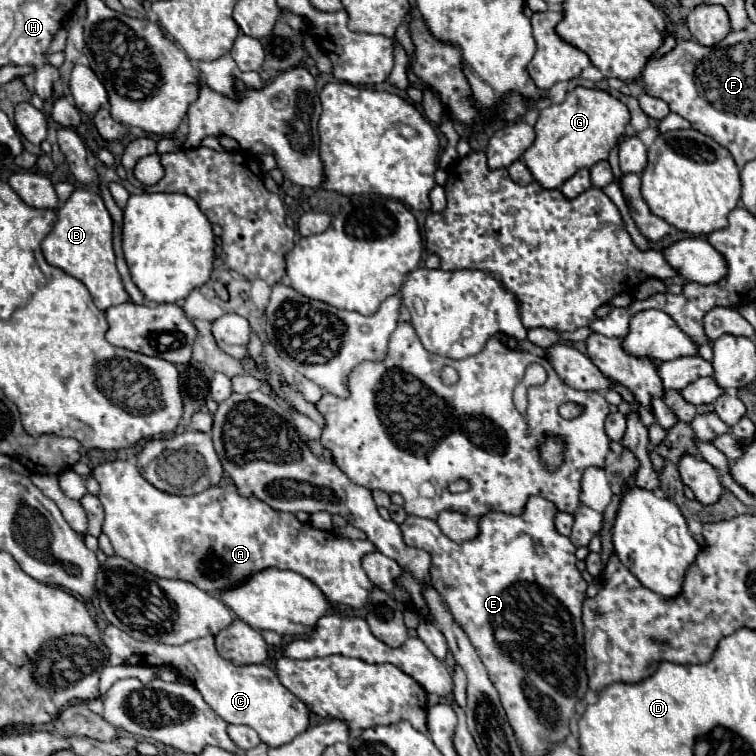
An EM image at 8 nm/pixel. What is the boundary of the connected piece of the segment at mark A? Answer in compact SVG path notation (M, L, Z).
M132 461L102 463L94 469L94 477L100 483L98 495L106 513L102 531L110 537L116 555L128 559L136 567L156 577L182 579L194 583L202 591L218 593L224 587L238 585L238 581L244 581L248 575L260 569L278 567L278 569L296 571L312 579L312 583L316 583L316 587L324 591L324 597L330 603L348 605L352 609L362 607L368 599L368 593L372 591L372 583L360 565L360 559L376 549L368 539L350 541L350 539L336 537L332 531L314 529L310 523L300 523L292 513L274 511L272 507L268 507L258 499L248 499L238 495L232 483L208 487L206 491L192 497L178 497L178 495L162 493L156 487L152 487L146 479L140 477Z

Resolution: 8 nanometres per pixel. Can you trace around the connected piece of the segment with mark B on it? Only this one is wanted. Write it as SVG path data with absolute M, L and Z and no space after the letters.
M80 187L58 209L58 221L56 221L54 229L42 241L42 253L44 253L46 261L54 267L64 269L72 277L80 279L88 287L96 307L102 311L106 311L112 305L126 303L130 299L130 295L124 289L122 277L116 269L112 233L114 233L114 221L106 209L102 197L96 191Z

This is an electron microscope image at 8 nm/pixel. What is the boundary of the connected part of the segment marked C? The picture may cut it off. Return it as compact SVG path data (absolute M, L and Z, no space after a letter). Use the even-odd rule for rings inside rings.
M108 625L104 631L104 643L110 651L112 665L168 665L190 679L192 685L202 693L206 703L226 721L252 727L268 747L282 747L296 735L304 733L310 725L310 713L306 705L290 693L278 679L278 675L266 665L234 665L216 653L214 637L202 637L184 645L144 643L132 639L118 627Z

